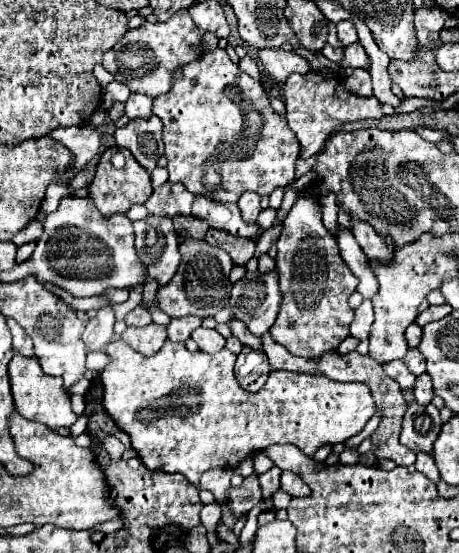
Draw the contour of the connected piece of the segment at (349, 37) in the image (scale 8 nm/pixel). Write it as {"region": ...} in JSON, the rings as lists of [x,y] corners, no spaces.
{"region":[[[341,20],[337,24],[337,36],[341,42],[345,42],[345,46],[357,42],[357,30],[355,30],[355,24],[351,20]]]}

